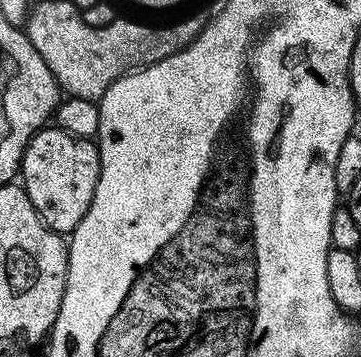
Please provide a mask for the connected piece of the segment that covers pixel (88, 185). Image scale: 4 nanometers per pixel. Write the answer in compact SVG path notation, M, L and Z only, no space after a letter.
M47 126L28 142L20 169L20 183L43 222L59 234L70 234L88 214L100 178L100 154L93 139L81 140L57 126Z

